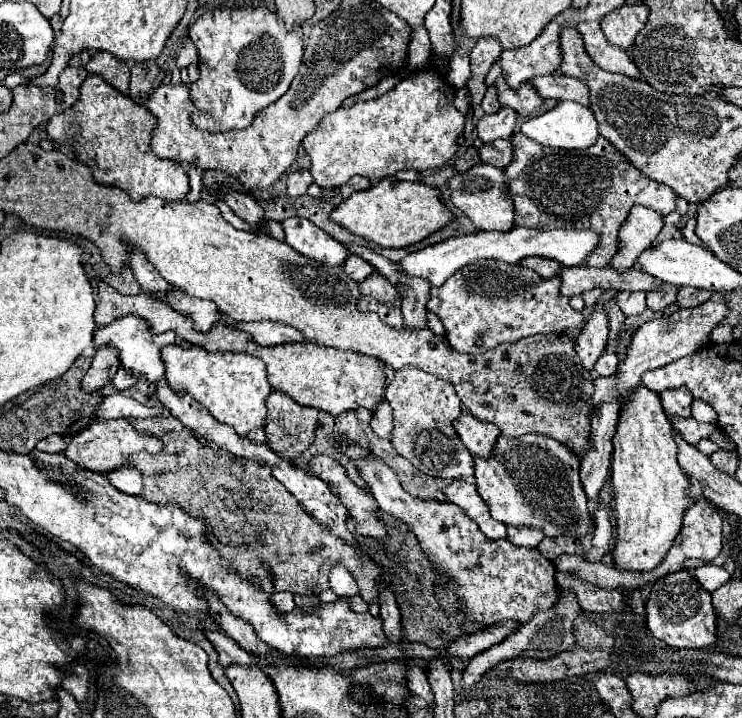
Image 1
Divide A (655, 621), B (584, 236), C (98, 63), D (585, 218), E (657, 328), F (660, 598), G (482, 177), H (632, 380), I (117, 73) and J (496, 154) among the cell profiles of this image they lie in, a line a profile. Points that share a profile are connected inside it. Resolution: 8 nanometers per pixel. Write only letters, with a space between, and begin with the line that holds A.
A F
B
C I
D
E H
G
J

